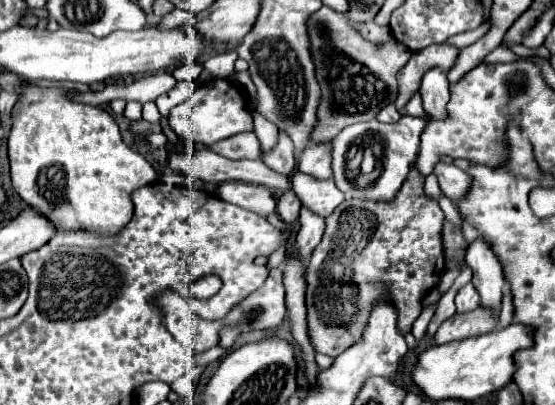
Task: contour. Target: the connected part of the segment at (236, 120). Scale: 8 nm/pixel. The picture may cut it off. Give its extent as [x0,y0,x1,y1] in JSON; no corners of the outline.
[169,79,253,145]

